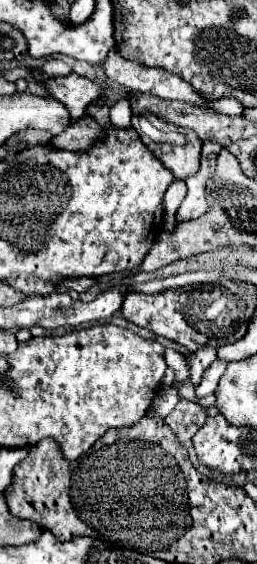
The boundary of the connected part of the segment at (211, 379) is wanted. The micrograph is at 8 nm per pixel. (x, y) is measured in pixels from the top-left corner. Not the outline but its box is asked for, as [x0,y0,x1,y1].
[196,362,226,398]

